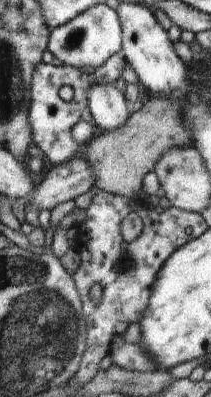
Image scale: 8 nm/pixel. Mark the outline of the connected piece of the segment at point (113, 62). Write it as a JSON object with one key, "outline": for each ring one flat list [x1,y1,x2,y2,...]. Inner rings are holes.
{"outline":[[118,53,114,54,104,66,95,69,94,73,86,74,80,69,72,66,54,66,45,64,43,61,34,69,32,75,32,87,34,87,34,107,30,107,30,123,34,123,34,143,39,152,44,155,52,164,59,164,68,161,81,154,83,146,74,141,72,129,80,115,88,107,88,89,92,85,115,85,121,77,127,61],[64,85,70,86,66,91,73,91,70,101,64,101,58,91]]}

